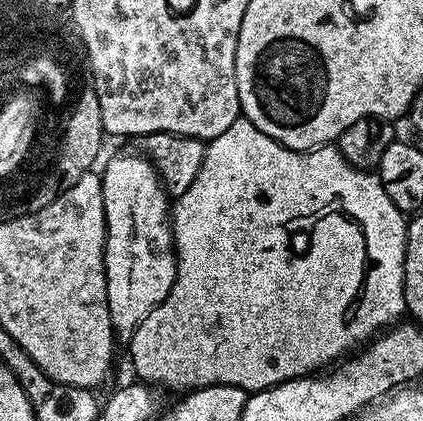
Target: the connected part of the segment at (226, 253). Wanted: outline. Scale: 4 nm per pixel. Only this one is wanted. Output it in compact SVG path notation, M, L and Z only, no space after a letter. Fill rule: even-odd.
M240 118L232 122L224 134L206 144L204 162L200 166L200 174L196 174L196 182L192 182L192 186L188 186L188 190L184 190L184 194L173 201L172 231L178 273L168 298L164 298L164 302L160 302L160 306L156 306L156 310L152 310L152 314L140 322L136 334L130 339L128 351L134 363L134 372L138 375L135 377L151 385L167 384L170 388L181 390L207 388L209 384L227 384L240 386L249 394L301 376L321 373L327 366L361 349L371 338L403 319L406 312L404 254L407 223L407 217L395 209L392 198L388 198L382 189L382 182L377 175L353 168L338 153L337 147L323 146L308 152L297 152L264 134L248 119Z

